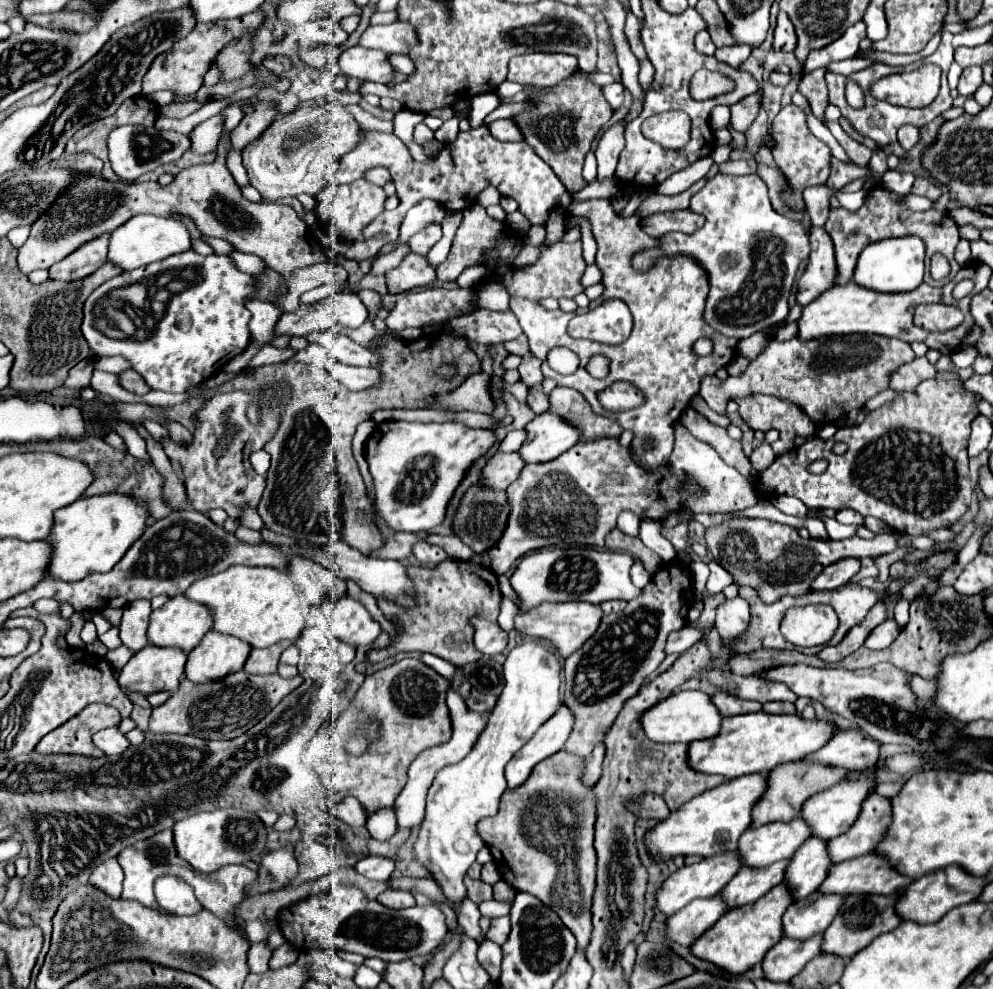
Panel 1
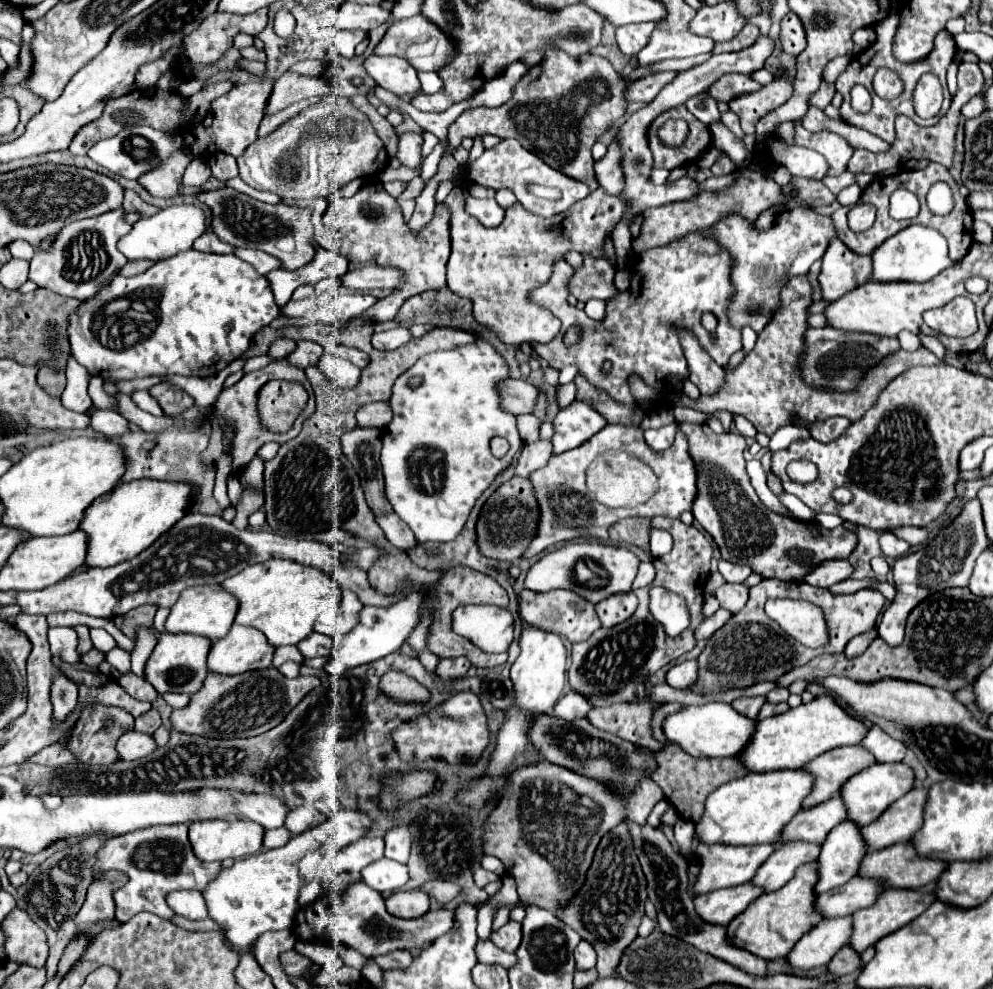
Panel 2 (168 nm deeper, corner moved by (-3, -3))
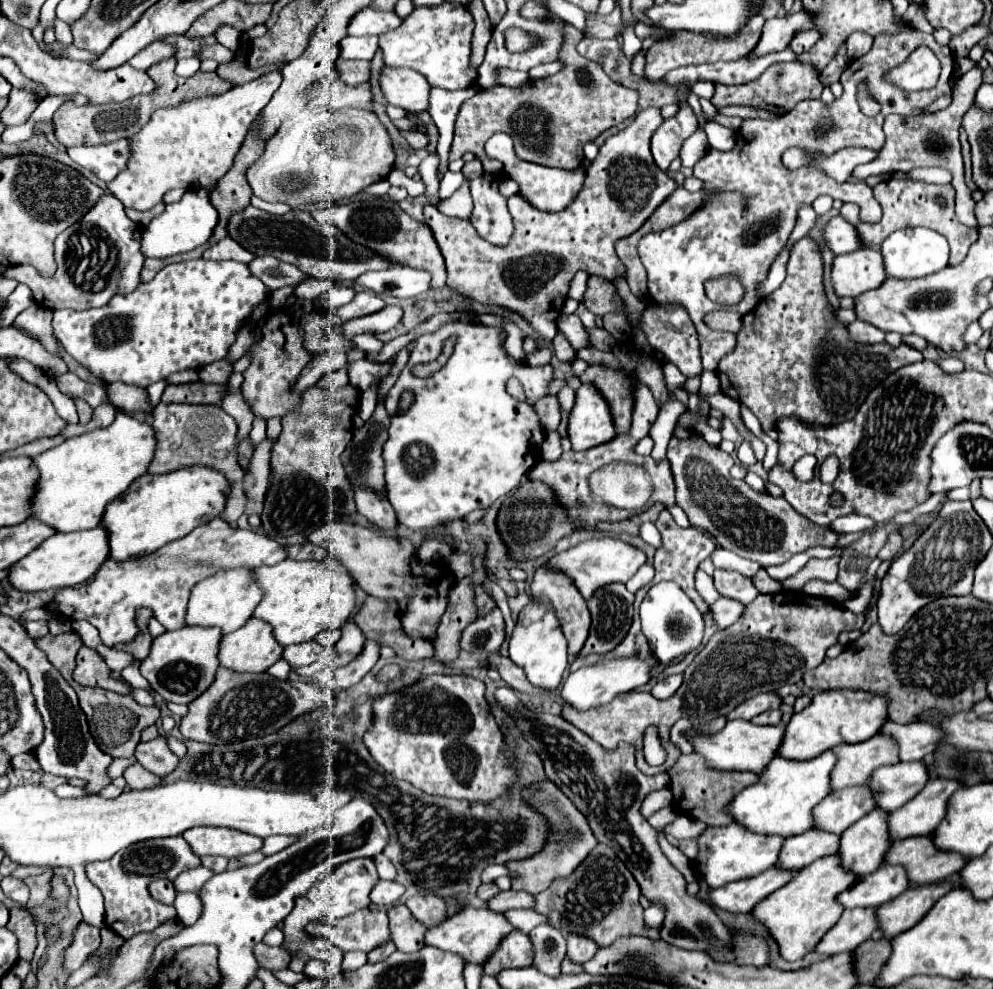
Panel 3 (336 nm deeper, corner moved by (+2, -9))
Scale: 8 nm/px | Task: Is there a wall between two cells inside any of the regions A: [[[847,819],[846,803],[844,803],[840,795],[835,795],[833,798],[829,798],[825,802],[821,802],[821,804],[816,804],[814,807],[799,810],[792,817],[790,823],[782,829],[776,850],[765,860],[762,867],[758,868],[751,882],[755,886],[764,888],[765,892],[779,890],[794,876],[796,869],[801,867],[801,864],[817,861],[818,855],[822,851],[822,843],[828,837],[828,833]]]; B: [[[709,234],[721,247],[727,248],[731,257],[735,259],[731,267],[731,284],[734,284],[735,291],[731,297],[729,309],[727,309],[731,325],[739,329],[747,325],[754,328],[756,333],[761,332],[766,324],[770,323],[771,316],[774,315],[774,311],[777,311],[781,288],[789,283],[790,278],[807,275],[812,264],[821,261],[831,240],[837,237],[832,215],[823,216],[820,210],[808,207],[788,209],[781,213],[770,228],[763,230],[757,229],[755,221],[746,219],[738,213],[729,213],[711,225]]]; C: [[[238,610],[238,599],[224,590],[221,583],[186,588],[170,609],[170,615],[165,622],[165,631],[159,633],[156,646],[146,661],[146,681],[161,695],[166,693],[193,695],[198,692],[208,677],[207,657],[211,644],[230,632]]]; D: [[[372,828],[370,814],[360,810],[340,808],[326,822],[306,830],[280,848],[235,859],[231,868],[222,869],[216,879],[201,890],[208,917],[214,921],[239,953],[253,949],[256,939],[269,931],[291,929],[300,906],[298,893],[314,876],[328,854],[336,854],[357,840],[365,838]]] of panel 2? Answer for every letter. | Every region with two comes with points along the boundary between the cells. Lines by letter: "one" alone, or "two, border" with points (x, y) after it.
A: two, border (821, 843), (791, 839), (778, 844)
B: one
C: two, border (165, 632), (194, 633), (203, 635), (212, 642)
D: one

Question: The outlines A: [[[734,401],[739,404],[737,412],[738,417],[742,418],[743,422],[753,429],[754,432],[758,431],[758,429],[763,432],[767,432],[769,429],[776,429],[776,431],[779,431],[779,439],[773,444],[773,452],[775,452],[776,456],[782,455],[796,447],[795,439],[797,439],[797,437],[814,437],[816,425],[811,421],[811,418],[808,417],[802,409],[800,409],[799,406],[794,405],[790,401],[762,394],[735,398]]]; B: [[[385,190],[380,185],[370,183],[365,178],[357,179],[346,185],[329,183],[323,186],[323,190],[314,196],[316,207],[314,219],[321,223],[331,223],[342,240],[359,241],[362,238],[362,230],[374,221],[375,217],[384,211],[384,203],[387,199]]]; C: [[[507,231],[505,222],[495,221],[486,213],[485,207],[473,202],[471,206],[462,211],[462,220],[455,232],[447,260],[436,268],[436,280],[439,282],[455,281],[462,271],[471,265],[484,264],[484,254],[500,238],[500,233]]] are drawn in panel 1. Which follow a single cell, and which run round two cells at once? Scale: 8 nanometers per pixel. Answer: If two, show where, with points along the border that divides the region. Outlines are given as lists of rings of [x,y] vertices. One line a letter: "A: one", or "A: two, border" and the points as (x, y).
A: one
B: one
C: one

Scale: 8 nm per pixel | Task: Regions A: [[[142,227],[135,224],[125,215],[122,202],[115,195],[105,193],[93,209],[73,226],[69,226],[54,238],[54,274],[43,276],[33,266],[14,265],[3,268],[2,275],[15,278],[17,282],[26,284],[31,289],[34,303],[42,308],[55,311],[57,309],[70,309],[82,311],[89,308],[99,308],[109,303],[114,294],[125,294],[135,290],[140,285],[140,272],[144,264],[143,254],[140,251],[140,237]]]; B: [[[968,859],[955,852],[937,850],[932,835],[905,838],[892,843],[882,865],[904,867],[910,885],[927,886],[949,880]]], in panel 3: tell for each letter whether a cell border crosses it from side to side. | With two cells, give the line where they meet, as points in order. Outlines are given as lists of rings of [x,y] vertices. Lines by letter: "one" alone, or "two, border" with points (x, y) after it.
A: one
B: one

